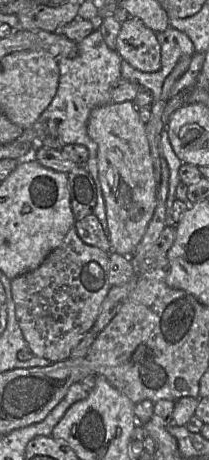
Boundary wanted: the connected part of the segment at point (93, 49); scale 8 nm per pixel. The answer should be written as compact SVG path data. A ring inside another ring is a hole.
M97 29L77 44L78 55L76 57L63 57L57 60L60 70L57 92L36 122L55 120L58 125L59 138L64 145L78 144L87 148L89 158L84 168L91 175L96 188L100 188L97 145L88 135L87 124L92 109L112 103L111 92L122 78L121 57L107 46L101 32Z

